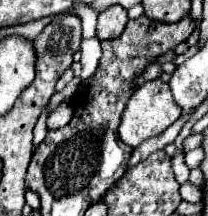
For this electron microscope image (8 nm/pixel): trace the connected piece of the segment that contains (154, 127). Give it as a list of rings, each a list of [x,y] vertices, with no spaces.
[[[161,79],[145,81],[143,85],[137,87],[137,91],[129,97],[129,101],[125,105],[125,111],[121,117],[121,127],[119,127],[119,139],[129,147],[137,147],[145,139],[163,133],[179,115],[181,115],[181,107],[175,103],[169,85],[163,83]]]

